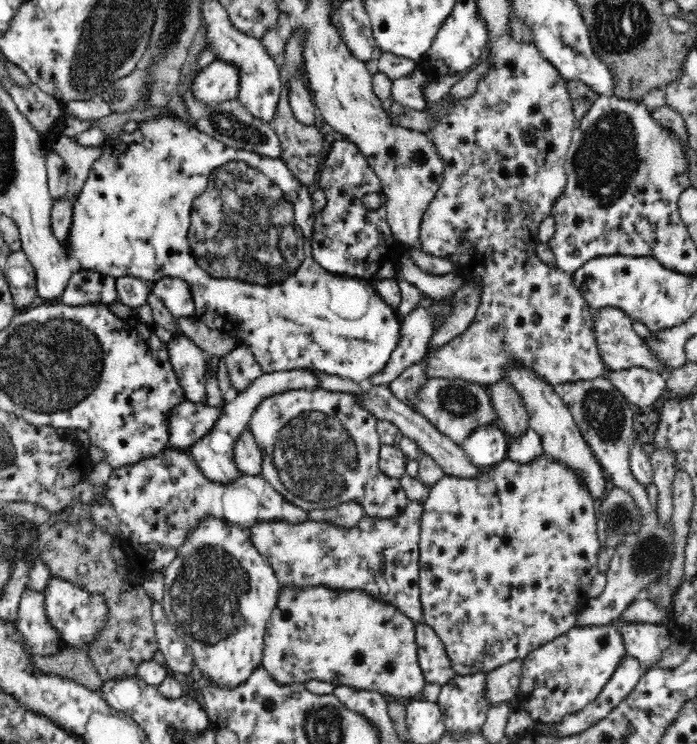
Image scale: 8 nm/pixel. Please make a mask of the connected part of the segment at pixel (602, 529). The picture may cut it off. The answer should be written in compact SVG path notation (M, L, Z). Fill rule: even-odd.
M617 487L610 488L597 503L597 539L599 545L612 557L616 546L620 546L628 534L640 532L644 511L630 493Z

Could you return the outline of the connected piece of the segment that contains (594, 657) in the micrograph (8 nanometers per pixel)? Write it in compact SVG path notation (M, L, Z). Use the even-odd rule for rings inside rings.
M616 625L594 628L576 626L524 658L524 676L520 680L518 705L535 722L560 722L599 698L625 654L622 636Z

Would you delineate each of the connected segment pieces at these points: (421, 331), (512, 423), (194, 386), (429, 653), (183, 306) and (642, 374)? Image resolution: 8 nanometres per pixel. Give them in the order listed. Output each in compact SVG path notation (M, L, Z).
M420 306L402 318L401 344L386 366L379 373L369 376L369 383L372 386L388 388L392 380L396 380L406 368L421 362L429 352L432 323L429 308Z
M500 380L491 385L492 404L498 415L498 427L502 429L510 440L524 434L529 428L529 418L521 403L521 398L511 389L507 382Z
M184 333L174 334L167 343L169 359L176 375L180 377L180 386L186 393L186 400L205 403L204 369L209 357Z
M418 622L416 625L416 645L418 645L418 662L427 683L446 684L456 675L442 642L433 628Z
M164 277L152 283L152 291L176 317L192 317L195 311L195 302L188 284L180 278Z
M645 368L610 370L610 382L626 398L633 408L652 408L656 401L666 396L665 377Z

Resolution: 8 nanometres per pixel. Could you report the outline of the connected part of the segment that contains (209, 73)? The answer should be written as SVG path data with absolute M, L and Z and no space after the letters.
M220 58L204 68L192 84L194 95L208 104L236 99L239 88L240 67Z

